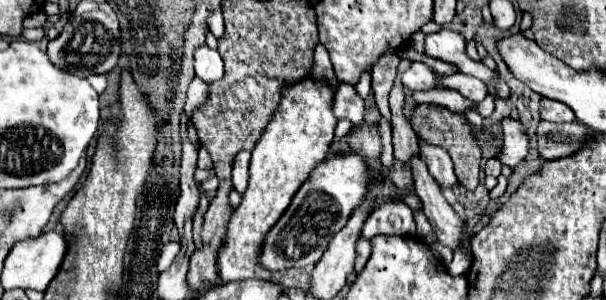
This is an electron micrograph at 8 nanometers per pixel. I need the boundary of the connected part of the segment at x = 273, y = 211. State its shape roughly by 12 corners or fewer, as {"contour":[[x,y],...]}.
{"contour":[[332,89],[282,93],[218,251],[224,283],[272,277],[268,231],[330,149]]}

